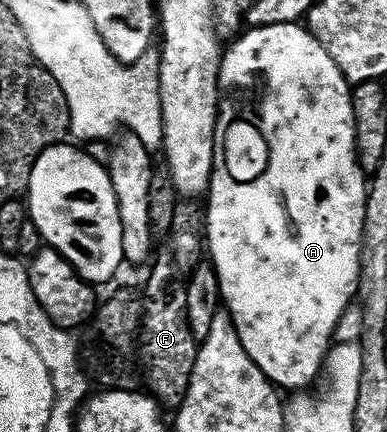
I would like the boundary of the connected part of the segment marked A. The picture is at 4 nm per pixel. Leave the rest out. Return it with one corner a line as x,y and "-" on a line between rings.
285,23
285,24
267,24
259,27
248,27
248,32
244,34
240,40
235,40
231,45
226,45
225,51
222,53
219,61
219,112
215,115
215,139
218,141
218,151
215,153
213,162
211,163
211,182
209,191
206,193
205,201
205,248
209,253
210,263
215,266
215,273
219,279
219,295
222,303
225,305
226,311
231,314
231,321
235,324
235,332
239,335
239,341
243,349
249,354
249,358
253,358
253,362
266,374
271,383
280,389
286,388
307,388
315,380
315,375
320,374
325,364
325,357
328,349
331,348
333,341
334,328
338,324
344,311
348,305
352,303
353,297
357,292
357,251
361,246
361,238
363,236
363,219
365,218
365,202
367,201
367,185
365,173
359,167
359,161
355,159
355,111
351,105
352,89
349,82
341,74
341,70
337,66
337,62
333,62
333,58
329,58
327,51
321,46
321,42
317,40
313,33
308,32
302,23

